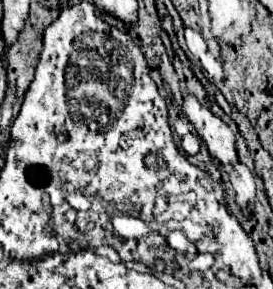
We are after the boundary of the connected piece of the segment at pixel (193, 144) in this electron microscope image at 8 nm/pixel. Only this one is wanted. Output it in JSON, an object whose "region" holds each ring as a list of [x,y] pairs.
{"region":[[[187,133],[187,135],[183,135],[183,137],[181,137],[181,147],[185,149],[185,153],[189,153],[189,155],[195,155],[195,153],[199,153],[201,141],[199,141],[199,137],[197,137],[197,135],[193,135],[193,133]]]}

